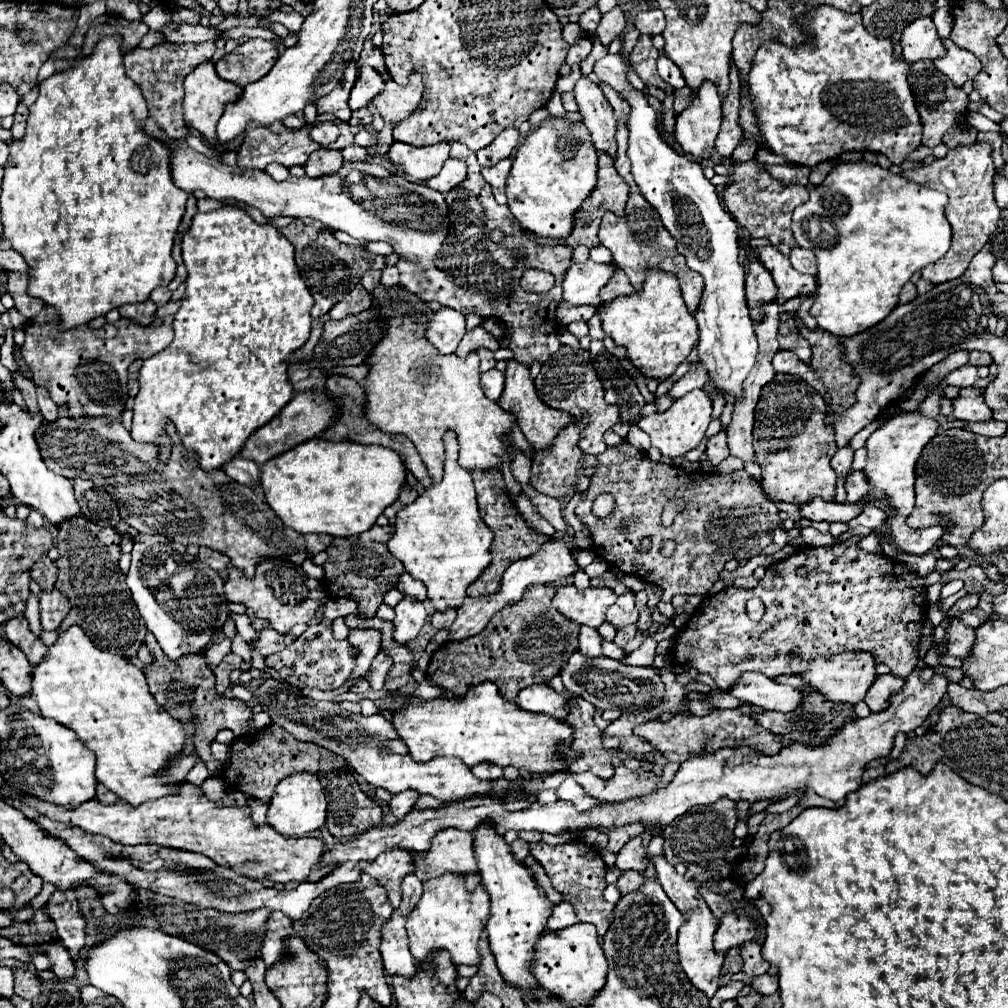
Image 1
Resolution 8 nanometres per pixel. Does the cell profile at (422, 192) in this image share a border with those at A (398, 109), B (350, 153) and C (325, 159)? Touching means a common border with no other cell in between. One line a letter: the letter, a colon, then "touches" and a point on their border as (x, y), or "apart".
A: apart
B: touches (358, 162)
C: touches (325, 174)

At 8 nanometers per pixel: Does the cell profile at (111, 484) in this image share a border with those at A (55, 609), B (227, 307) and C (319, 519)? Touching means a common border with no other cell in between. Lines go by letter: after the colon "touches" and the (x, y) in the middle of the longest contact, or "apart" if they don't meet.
A: apart
B: touches (144, 442)
C: touches (281, 519)

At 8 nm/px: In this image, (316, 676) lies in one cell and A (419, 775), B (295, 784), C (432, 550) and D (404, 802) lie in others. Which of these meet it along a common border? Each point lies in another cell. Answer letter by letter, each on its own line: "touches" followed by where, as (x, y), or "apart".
A: touches (295, 687)
B: apart
C: apart
D: apart

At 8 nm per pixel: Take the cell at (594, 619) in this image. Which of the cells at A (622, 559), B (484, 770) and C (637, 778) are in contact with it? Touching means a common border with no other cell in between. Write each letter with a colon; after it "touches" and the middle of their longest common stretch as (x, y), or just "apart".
A: apart
B: apart
C: apart

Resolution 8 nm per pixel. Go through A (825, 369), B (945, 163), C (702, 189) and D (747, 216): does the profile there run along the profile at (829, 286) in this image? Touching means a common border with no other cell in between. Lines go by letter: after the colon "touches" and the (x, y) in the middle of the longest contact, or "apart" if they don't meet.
A: touches (828, 332)
B: touches (944, 212)
C: apart
D: touches (791, 219)

